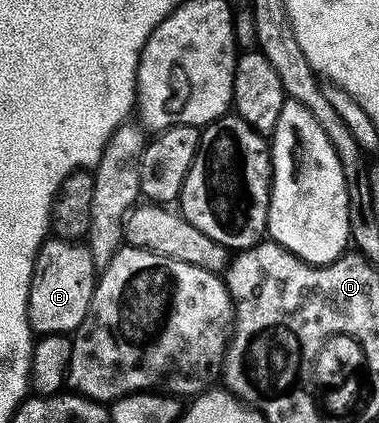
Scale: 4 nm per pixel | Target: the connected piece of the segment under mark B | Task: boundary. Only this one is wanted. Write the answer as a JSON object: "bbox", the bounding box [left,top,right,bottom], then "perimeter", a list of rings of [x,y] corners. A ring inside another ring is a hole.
{"bbox":[27,238,98,337],"perimeter":[[[56,238],[46,239],[33,260],[27,298],[30,329],[38,337],[76,333],[83,318],[87,318],[98,279],[98,265],[94,264],[93,255],[84,243]]]}

